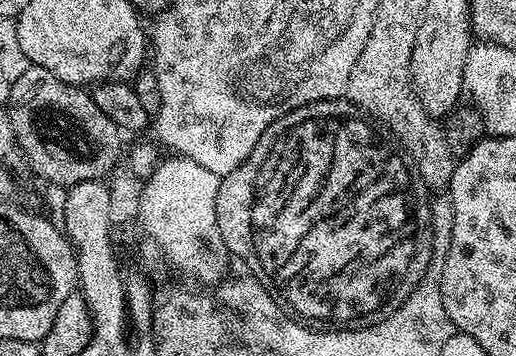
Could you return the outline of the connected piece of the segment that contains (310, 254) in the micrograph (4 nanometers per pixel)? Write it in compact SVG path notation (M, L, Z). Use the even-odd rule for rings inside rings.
M330 97L325 101L310 101L304 107L296 107L291 113L284 114L279 121L270 122L270 126L262 132L262 138L256 143L252 155L248 155L241 169L232 171L228 176L221 178L215 213L221 244L231 254L234 252L250 268L247 270L257 277L262 282L262 286L278 301L282 293L286 297L285 308L293 316L306 323L329 323L331 319L340 319L340 327L366 329L372 324L371 319L377 318L379 313L389 315L396 312L408 299L408 295L412 295L416 286L425 279L426 272L430 269L430 253L426 253L426 245L430 245L430 240L435 235L434 222L426 225L426 213L432 209L432 203L426 200L426 196L414 197L414 200L410 200L410 185L415 185L415 183L410 181L410 169L402 165L402 153L398 153L394 145L390 145L390 141L374 141L374 133L370 133L369 126L362 121L365 115L362 110L342 97ZM344 273L348 275L344 277L342 285L334 289ZM346 287L350 287L350 317L342 313L344 305L340 305L342 301L340 293ZM374 297L380 297L381 311L379 313Z

